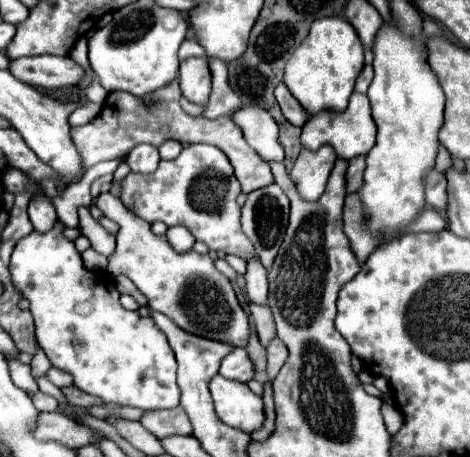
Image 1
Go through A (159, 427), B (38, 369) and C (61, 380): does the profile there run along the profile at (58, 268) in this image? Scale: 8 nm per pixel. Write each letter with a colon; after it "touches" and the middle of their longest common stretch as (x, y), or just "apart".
A: touches (162, 408)
B: touches (46, 356)
C: touches (66, 372)

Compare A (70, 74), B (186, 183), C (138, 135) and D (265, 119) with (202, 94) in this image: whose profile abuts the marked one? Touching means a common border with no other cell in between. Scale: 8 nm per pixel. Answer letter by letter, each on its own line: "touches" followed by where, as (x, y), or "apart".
A: apart
B: apart
C: touches (179, 87)
D: apart

